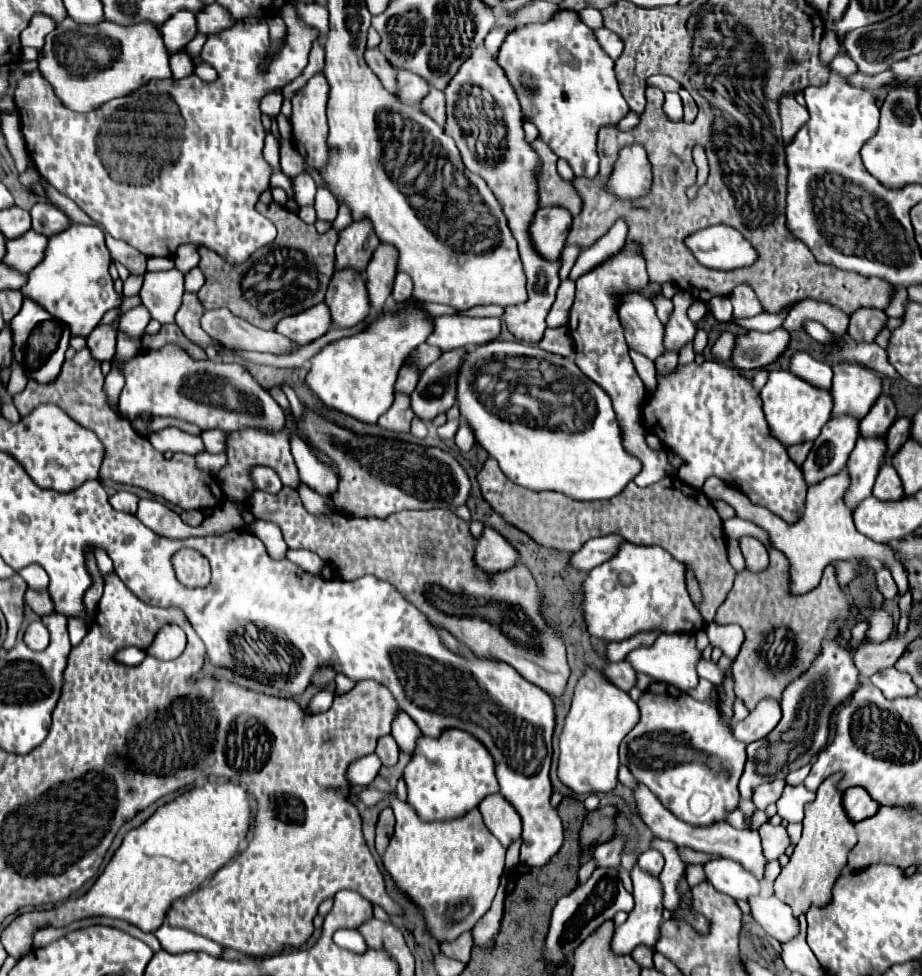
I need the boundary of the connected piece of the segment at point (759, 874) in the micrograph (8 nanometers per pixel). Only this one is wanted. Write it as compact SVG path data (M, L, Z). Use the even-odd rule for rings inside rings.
M639 785L639 789L635 789L635 799L637 799L637 809L639 815L643 817L643 821L649 825L649 829L659 837L659 839L669 839L681 847L689 847L693 851L701 851L701 853L709 853L709 855L721 855L721 857L729 857L737 863L741 863L747 871L751 871L759 881L765 877L765 865L767 859L763 855L761 849L761 841L759 841L759 833L757 831L745 831L745 829L735 829L733 825L727 823L715 823L711 827L691 827L687 823L683 823L681 819L677 819L675 815L671 815L671 811L667 811L645 785Z

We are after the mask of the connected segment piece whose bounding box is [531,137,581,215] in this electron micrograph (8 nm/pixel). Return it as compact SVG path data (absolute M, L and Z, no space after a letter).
M537 137L533 143L533 149L541 157L541 175L539 175L539 205L541 207L551 207L551 205L561 205L569 209L573 215L579 215L581 201L579 193L575 193L575 187L571 181L563 181L557 173L557 159L555 153Z

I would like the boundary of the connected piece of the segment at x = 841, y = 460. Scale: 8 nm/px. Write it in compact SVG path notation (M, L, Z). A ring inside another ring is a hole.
M851 415L833 417L821 429L821 435L815 439L815 445L803 463L805 481L809 485L819 483L821 479L835 475L847 463L855 443L859 439L859 419Z

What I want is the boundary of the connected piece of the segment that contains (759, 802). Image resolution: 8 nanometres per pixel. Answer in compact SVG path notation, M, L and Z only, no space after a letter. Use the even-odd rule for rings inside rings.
M779 777L779 779L773 779L773 781L769 781L769 783L759 785L759 787L755 789L755 793L753 793L753 803L757 805L757 809L761 809L761 811L763 811L767 805L775 803L775 801L781 797L781 793L783 793L785 785L787 785L787 781L785 781L783 777Z

